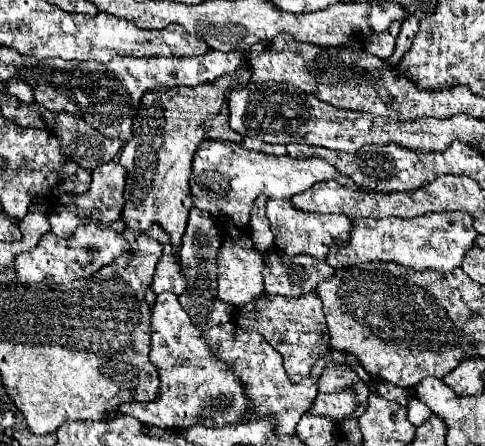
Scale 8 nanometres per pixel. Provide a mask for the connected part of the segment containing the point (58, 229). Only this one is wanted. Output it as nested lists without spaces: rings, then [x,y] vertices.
[[[106,163],[102,167],[96,167],[92,171],[92,185],[86,195],[60,195],[62,211],[54,211],[54,215],[50,215],[52,231],[58,237],[72,237],[76,227],[80,227],[84,223],[116,221],[122,213],[122,183],[126,181],[124,175],[126,175],[126,171],[122,171],[120,163]]]

